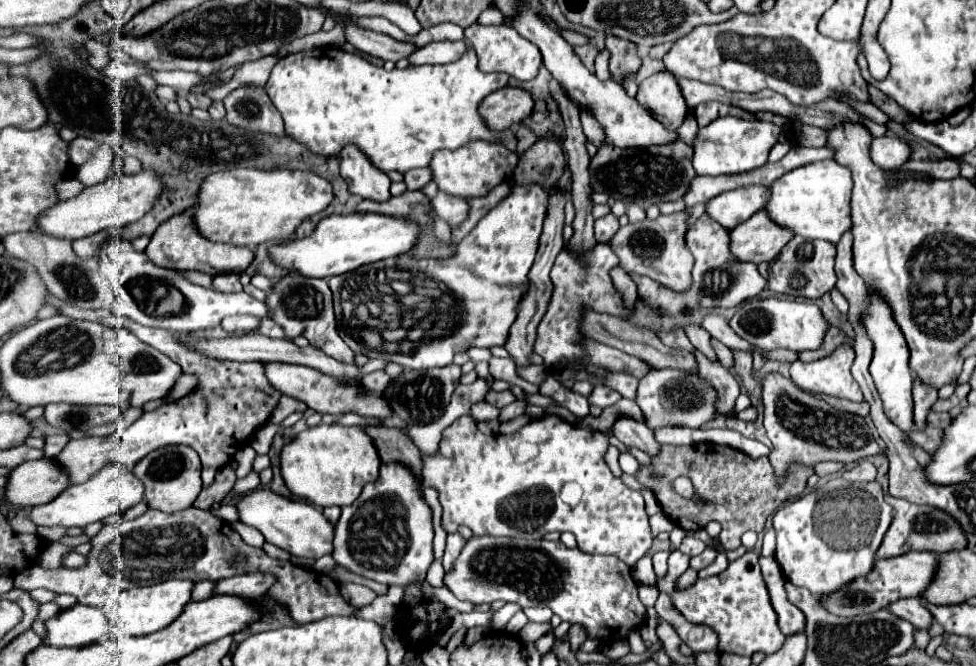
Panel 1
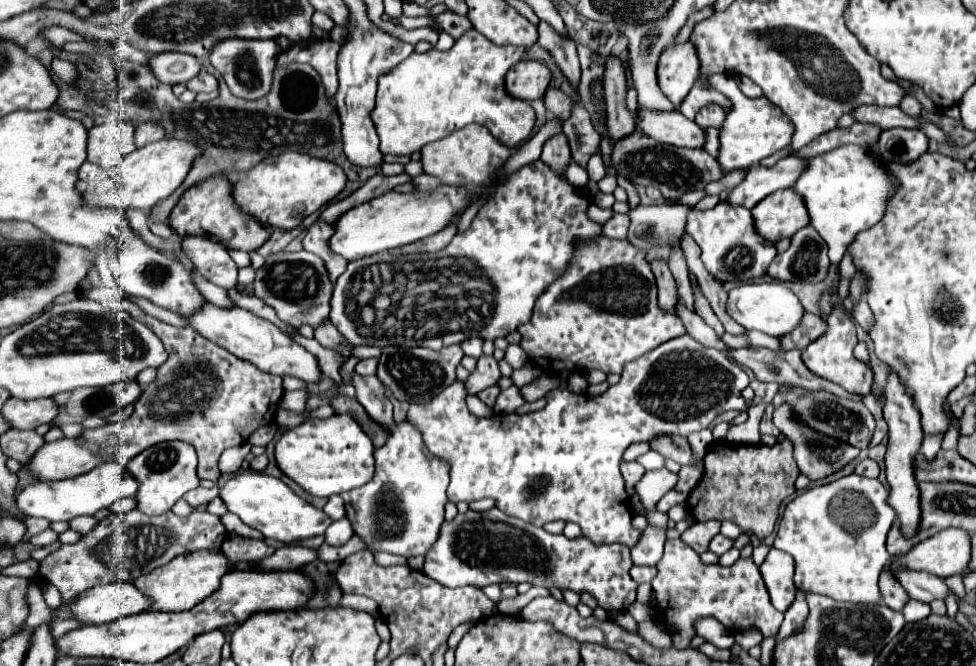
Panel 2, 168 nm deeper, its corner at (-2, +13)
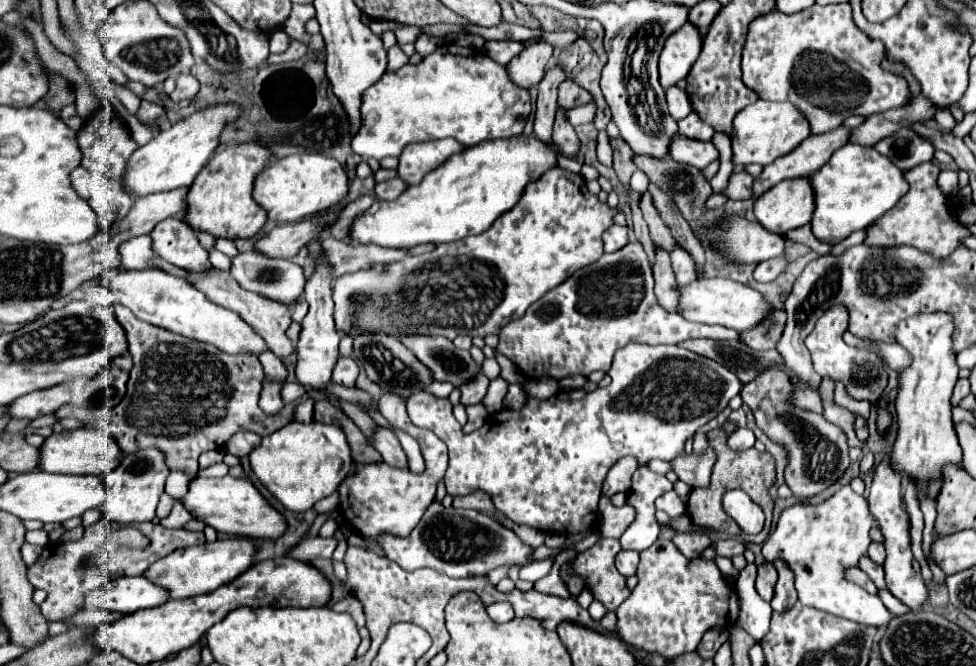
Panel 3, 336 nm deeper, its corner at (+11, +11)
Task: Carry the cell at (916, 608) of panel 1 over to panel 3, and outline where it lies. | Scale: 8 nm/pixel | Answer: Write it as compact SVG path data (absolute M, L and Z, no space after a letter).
M853 566L853 568L847 568L847 570L845 570L845 578L847 578L847 580L853 580L855 584L861 584L869 594L877 594L875 584L873 584L873 582L865 576L865 572L861 572L859 568L855 568L855 566Z

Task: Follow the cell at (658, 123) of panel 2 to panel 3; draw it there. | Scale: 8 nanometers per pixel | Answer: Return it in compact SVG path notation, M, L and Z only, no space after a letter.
M675 136L673 144L669 148L671 158L675 162L683 162L689 166L695 166L699 170L707 168L711 162L719 160L719 152L711 142L699 142L699 140L689 140L683 136Z

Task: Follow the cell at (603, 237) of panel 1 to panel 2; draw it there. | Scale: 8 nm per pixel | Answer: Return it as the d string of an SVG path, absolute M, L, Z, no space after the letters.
M614 212L614 216L612 216L606 224L602 224L602 232L604 232L608 238L626 238L628 224L630 224L628 214L618 214L618 212Z

